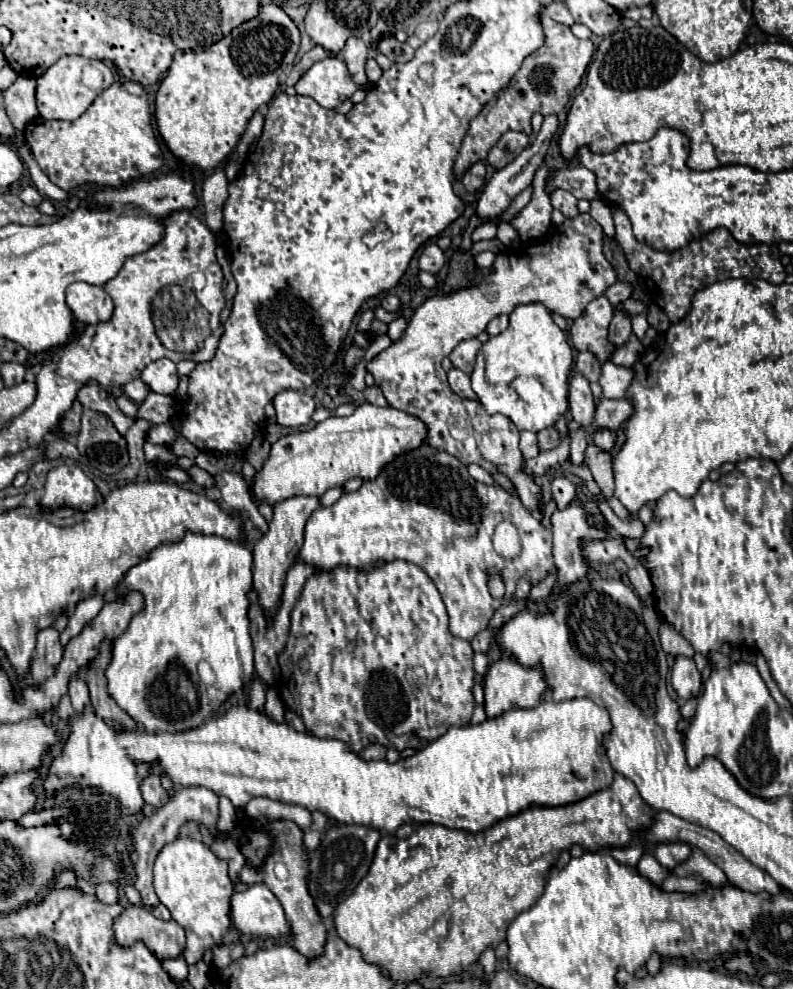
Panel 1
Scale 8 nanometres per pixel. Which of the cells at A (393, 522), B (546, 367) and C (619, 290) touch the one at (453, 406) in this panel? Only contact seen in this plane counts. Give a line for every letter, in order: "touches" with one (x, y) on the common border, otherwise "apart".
A: touches (446, 452)
B: touches (499, 414)
C: touches (608, 286)

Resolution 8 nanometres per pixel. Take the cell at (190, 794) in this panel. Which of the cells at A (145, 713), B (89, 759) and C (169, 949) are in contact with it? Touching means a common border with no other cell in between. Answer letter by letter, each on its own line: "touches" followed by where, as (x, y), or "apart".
A: apart
B: touches (199, 786)
C: touches (146, 907)

